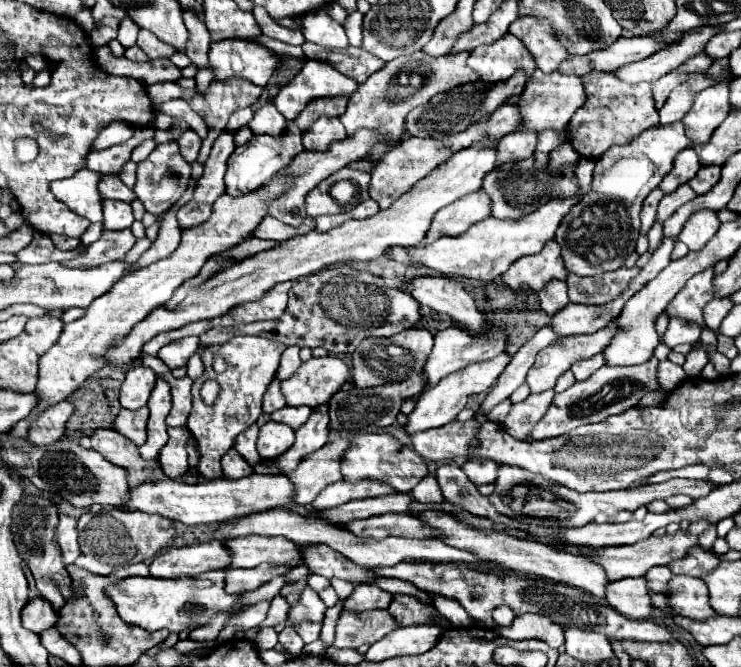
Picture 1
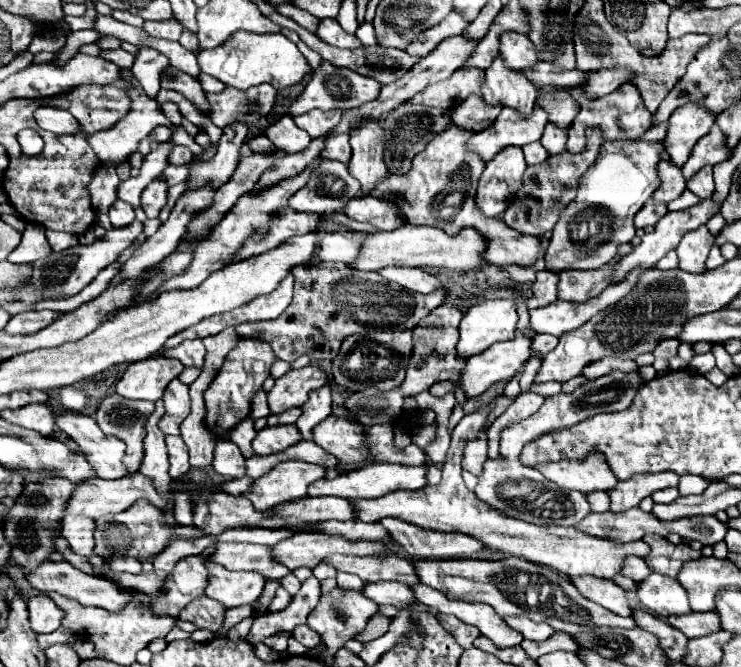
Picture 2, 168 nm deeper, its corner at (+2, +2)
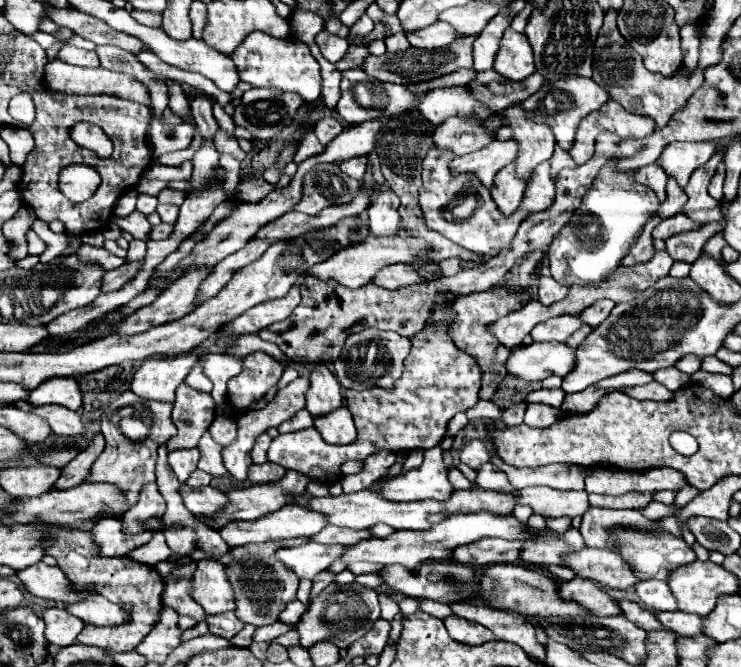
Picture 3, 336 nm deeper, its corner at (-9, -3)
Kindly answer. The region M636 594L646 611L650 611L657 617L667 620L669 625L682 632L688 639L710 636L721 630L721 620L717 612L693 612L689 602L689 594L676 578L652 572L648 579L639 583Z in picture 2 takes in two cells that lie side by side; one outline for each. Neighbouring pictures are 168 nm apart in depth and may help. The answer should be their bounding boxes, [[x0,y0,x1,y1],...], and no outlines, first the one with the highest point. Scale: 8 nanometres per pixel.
[[636,572,693,620],[667,611,721,639]]

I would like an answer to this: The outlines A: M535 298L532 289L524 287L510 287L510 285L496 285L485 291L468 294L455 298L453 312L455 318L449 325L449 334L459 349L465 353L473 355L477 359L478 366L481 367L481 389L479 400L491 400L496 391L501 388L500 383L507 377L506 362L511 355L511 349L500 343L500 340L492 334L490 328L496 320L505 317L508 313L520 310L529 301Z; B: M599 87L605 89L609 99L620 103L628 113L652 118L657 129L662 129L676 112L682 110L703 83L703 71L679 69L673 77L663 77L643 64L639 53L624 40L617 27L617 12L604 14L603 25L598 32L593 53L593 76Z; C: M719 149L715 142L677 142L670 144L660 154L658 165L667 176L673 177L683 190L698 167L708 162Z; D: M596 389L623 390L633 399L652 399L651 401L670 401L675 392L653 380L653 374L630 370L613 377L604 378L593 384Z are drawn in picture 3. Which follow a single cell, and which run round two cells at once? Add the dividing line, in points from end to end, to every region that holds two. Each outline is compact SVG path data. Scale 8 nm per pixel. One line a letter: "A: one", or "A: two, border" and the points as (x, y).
A: one
B: one
C: one
D: two, border (652, 380), (645, 384), (622, 389)

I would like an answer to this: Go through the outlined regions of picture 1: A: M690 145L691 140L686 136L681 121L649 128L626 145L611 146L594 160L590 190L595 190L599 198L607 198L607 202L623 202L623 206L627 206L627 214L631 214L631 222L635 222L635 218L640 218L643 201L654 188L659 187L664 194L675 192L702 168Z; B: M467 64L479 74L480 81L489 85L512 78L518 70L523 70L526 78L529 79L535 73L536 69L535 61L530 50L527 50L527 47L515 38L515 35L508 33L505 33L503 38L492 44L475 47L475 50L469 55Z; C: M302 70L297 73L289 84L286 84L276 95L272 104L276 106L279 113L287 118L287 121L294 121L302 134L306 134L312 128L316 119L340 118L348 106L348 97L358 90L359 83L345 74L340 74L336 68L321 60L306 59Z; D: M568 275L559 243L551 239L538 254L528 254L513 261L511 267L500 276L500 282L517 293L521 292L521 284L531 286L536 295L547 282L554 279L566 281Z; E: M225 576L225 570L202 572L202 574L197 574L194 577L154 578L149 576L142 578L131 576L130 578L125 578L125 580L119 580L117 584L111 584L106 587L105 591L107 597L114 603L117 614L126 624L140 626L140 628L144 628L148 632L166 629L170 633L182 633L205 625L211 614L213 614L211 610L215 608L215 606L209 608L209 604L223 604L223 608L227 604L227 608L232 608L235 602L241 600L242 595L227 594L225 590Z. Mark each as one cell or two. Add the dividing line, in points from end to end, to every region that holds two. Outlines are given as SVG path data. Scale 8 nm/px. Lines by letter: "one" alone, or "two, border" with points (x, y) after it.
A: two, border (689, 147), (687, 146), (674, 159), (671, 169), (659, 182), (658, 186)
B: one
C: two, border (347, 97), (335, 96), (314, 99), (293, 120)
D: one
E: one

